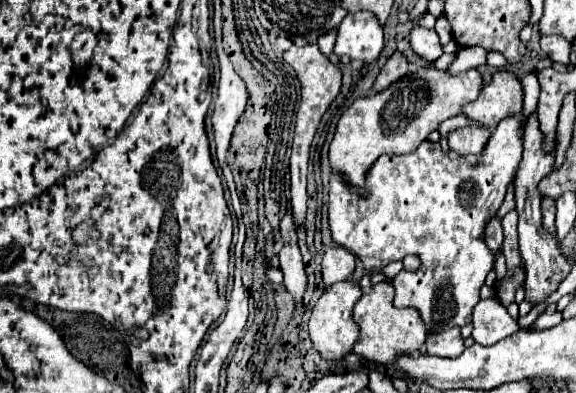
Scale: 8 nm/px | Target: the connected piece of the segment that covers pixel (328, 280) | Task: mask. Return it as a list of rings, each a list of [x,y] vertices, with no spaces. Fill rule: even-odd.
[[[336,247],[336,249],[326,249],[322,255],[320,271],[322,271],[322,283],[324,285],[334,285],[338,281],[346,281],[352,271],[354,271],[356,259],[350,251]]]

